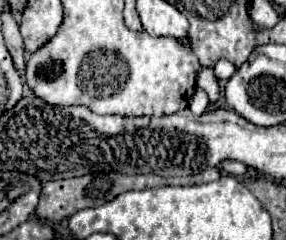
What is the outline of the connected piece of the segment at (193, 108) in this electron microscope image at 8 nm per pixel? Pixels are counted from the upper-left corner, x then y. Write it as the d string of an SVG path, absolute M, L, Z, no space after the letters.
M196 88L196 92L194 92L188 108L190 108L190 112L194 112L194 116L200 116L202 112L206 112L206 108L208 108L208 96L206 96L206 92L202 88Z

